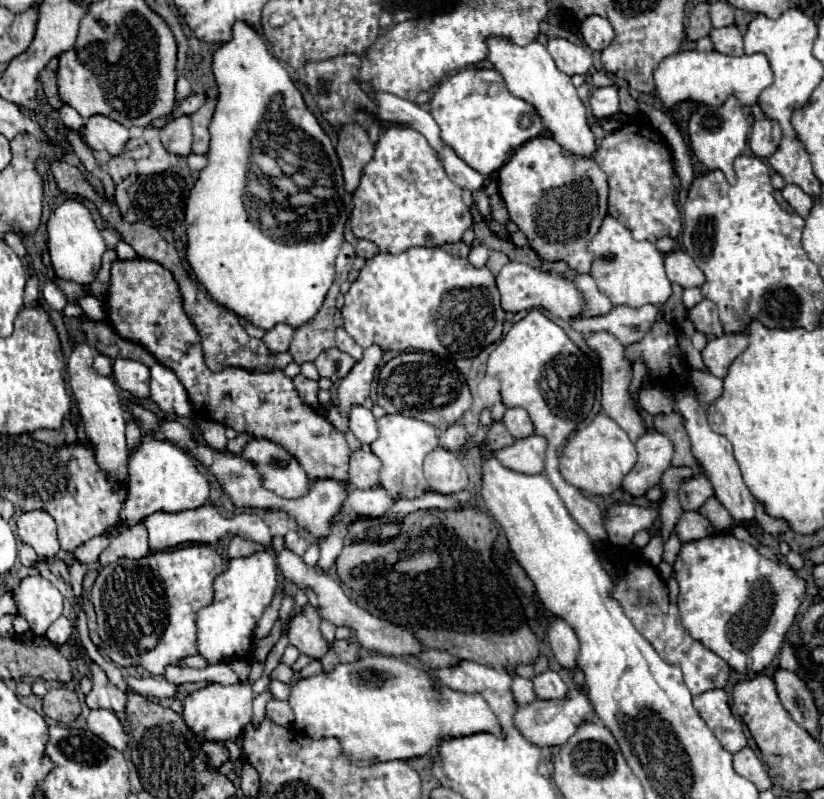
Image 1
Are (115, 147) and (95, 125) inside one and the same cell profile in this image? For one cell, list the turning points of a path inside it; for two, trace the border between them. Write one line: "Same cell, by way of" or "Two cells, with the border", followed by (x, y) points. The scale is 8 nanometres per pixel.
Same cell, by way of (107, 134)

